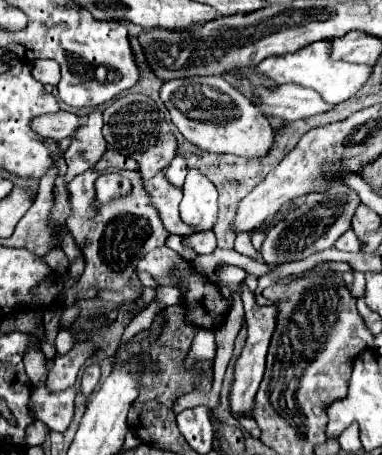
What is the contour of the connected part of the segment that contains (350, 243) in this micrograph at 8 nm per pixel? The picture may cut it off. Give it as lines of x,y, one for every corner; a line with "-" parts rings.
347,231
347,233
343,233
343,235
337,239
335,247
337,247
339,251
359,251
359,241
357,241
357,237
355,237
353,231

